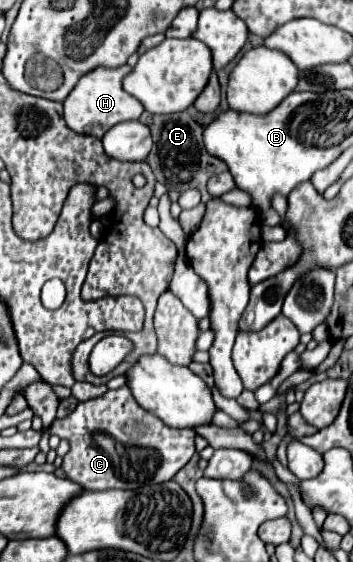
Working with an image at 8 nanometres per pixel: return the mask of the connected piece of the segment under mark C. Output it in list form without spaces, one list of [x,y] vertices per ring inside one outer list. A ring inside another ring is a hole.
[[[127,385],[117,391],[107,391],[103,397],[79,403],[69,417],[55,419],[49,431],[51,435],[59,435],[71,443],[69,453],[63,457],[61,469],[83,489],[135,489],[143,485],[159,485],[171,481],[173,475],[185,467],[195,453],[195,431],[167,427],[155,415],[143,411],[135,403]]]

